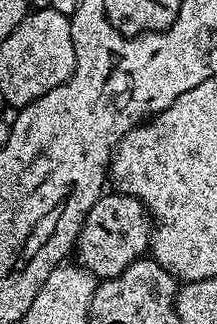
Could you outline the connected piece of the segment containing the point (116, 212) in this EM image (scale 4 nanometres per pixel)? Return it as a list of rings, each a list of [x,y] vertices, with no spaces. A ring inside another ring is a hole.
[[[112,191],[99,197],[89,210],[85,222],[81,226],[79,236],[75,239],[74,255],[85,270],[89,270],[100,281],[111,280],[121,274],[133,261],[140,259],[151,246],[151,215],[141,201],[132,196],[122,196],[120,192]]]

